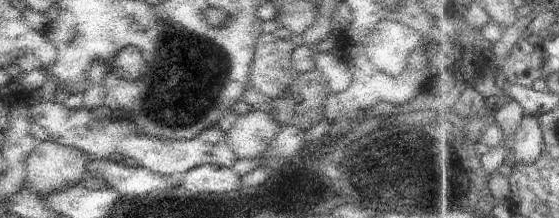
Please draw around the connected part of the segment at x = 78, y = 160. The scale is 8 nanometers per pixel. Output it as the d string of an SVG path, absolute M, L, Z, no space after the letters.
M48 138L45 141L38 141L26 163L28 186L39 194L68 189L78 184L78 181L88 172L86 167L90 165L90 161L88 155L80 149L50 141Z

